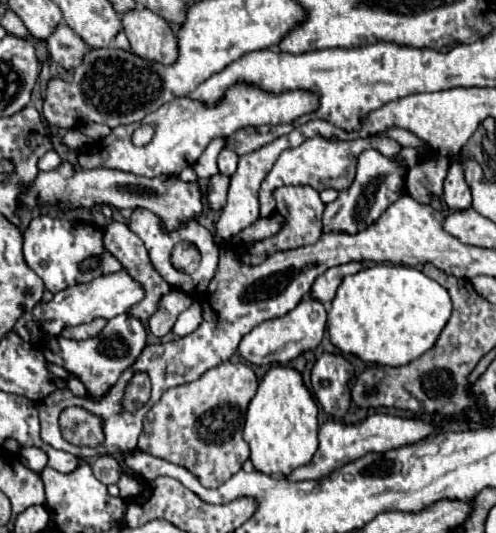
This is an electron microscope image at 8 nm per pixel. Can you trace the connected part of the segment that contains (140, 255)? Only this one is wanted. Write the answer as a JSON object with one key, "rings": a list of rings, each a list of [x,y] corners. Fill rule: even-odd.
{"rings":[[[112,221],[104,231],[104,245],[112,255],[116,255],[116,259],[120,259],[122,267],[128,267],[128,273],[142,283],[146,291],[144,299],[130,311],[130,315],[136,315],[142,321],[150,319],[152,311],[156,311],[160,303],[160,297],[170,291],[170,285],[152,267],[144,243],[124,223]]]}

